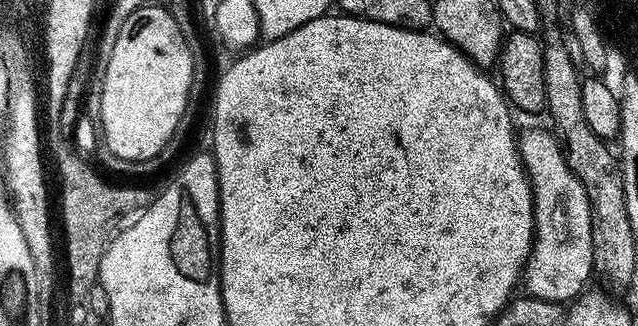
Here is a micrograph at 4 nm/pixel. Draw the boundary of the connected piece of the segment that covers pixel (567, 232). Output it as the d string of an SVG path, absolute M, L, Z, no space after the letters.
M532 128L529 132L520 132L518 136L520 161L528 173L528 181L532 184L532 209L536 215L536 235L532 253L528 255L528 263L522 273L522 288L527 295L537 296L543 300L557 302L572 302L589 287L588 279L593 279L594 265L592 263L592 211L586 198L586 190L582 182L570 170L564 157L564 151L551 131L542 132Z

